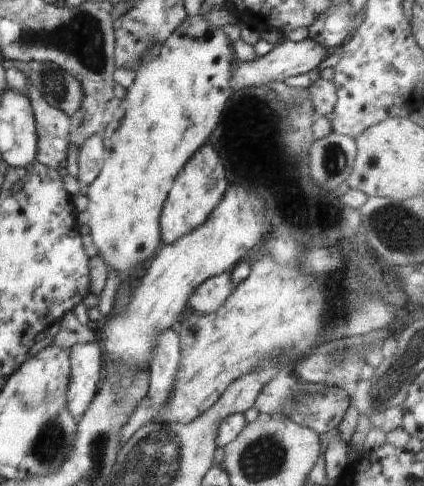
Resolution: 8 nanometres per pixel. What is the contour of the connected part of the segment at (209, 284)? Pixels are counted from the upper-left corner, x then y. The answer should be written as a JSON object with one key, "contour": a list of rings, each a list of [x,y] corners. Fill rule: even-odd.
{"contour":[[[228,272],[222,273],[204,281],[192,295],[188,305],[205,315],[213,314],[226,303],[226,299],[232,295],[234,291],[234,283],[232,283],[231,275]]]}

